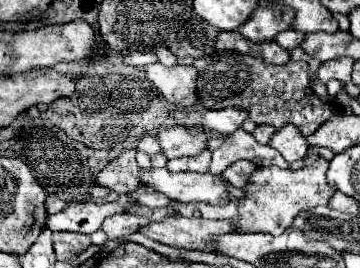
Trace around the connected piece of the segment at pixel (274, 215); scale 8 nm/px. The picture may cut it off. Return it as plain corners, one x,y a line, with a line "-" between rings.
320,158
316,164
310,164
298,172
294,170
282,170
276,166
256,168
252,174
252,184
246,188
246,198
238,200
238,220
234,224
240,226
240,232
268,232
272,236
282,234
292,226
292,220
308,208
316,206
328,206
328,200
336,192
328,180
328,160

